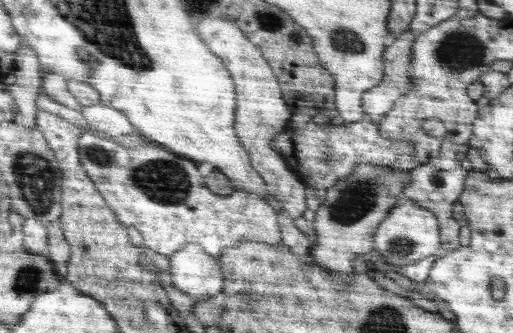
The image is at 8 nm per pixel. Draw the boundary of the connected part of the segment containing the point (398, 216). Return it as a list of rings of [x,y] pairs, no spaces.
[[[401,198],[388,217],[382,221],[374,237],[374,250],[386,257],[392,267],[405,266],[412,262],[435,256],[442,247],[442,238],[439,233],[439,220],[431,212],[416,202]]]

